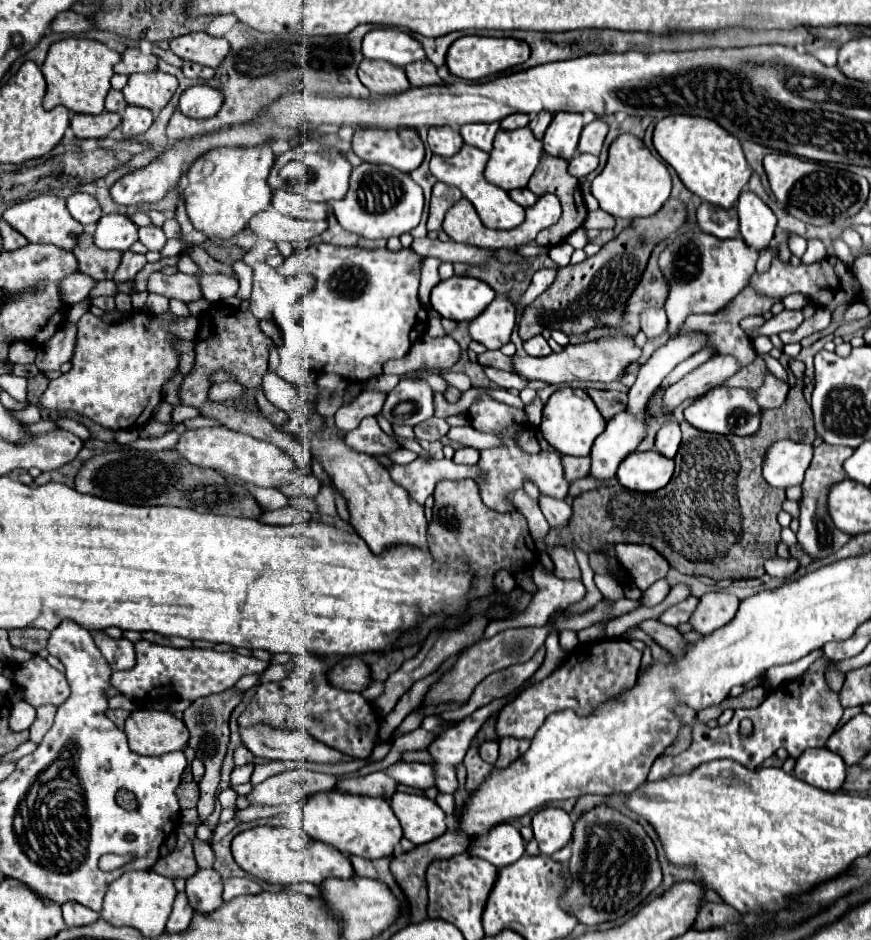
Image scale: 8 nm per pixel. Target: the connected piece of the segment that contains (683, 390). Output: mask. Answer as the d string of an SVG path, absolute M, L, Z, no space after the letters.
M714 355L710 361L682 377L678 383L670 385L664 393L664 405L668 409L676 409L688 397L700 397L708 393L712 387L722 385L728 377L740 371L740 361L734 357Z

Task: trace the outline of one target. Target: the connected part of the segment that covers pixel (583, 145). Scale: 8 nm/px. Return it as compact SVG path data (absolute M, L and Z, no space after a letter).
M600 119L590 123L590 125L584 125L582 135L580 135L580 143L578 143L578 151L580 153L600 155L606 133L608 133L608 125L604 121L600 121Z

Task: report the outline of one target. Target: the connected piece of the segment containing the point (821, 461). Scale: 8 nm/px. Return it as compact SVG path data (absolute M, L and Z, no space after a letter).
M822 443L820 447L814 449L812 463L810 463L810 467L806 471L806 477L804 477L804 483L802 483L802 499L800 499L800 529L798 529L796 535L798 535L798 543L814 559L822 559L822 557L826 557L830 553L836 553L852 537L852 535L842 533L840 529L836 529L836 525L832 523L830 513L828 513L828 491L830 491L832 485L836 485L836 483L846 479L846 471L844 471L842 465L852 453L854 453L852 447Z

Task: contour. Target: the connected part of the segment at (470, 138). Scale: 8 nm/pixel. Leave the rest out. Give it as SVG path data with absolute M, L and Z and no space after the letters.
M472 123L472 125L460 127L460 133L464 143L488 153L492 151L492 141L498 129L500 129L500 123Z

